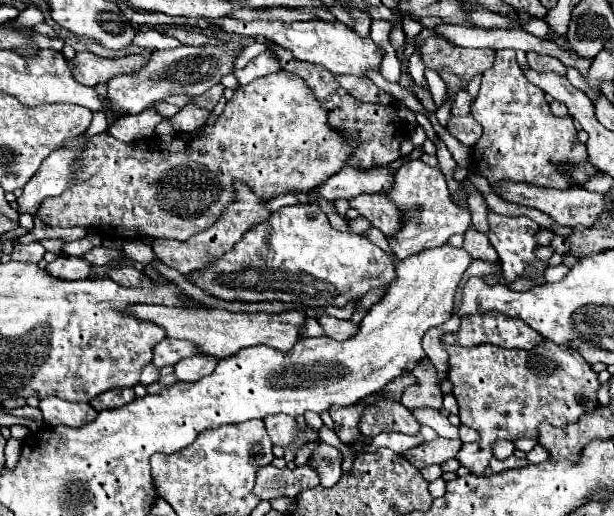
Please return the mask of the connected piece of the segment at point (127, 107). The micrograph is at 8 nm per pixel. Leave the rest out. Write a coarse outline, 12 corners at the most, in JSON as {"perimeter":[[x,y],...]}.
{"perimeter":[[232,46],[154,50],[108,80],[120,114],[200,96],[234,68]]}

